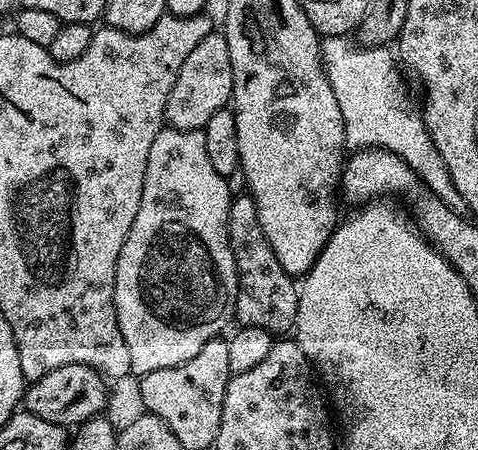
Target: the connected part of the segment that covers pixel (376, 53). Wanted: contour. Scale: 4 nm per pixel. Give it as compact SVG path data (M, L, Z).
M348 36L338 38L325 37L320 43L320 56L324 64L324 71L328 74L330 88L334 88L334 100L338 100L338 108L342 108L342 124L344 125L344 145L349 151L380 147L396 153L410 164L410 168L420 177L421 183L432 193L437 194L449 204L461 201L444 161L440 159L438 148L430 140L430 132L424 126L419 113L411 114L404 107L404 86L400 83L400 70L398 58L391 54L388 46L374 46L359 44L355 46L353 39Z

